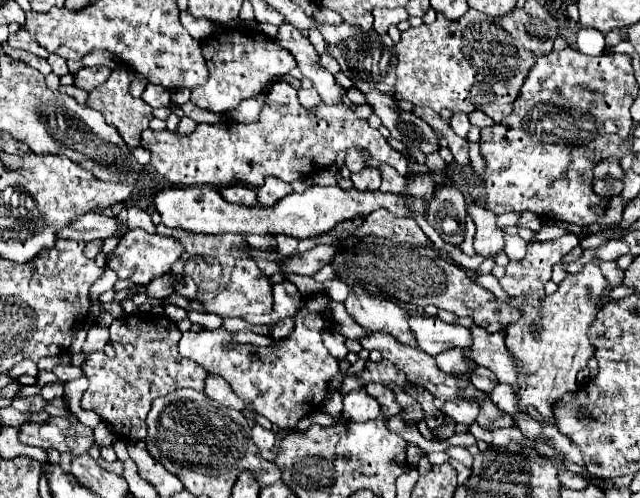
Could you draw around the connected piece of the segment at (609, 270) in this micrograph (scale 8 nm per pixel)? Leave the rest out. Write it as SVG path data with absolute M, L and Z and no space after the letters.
M611 263L611 265L601 265L601 271L605 275L605 279L609 281L609 289L617 287L621 281L623 281L623 271L619 269L617 263Z

